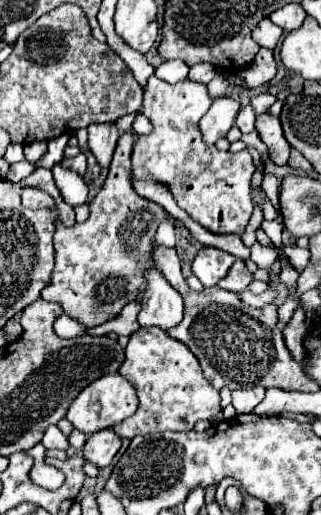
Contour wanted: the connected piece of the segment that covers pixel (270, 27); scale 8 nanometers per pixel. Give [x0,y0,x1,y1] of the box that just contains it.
[252,18,282,48]

